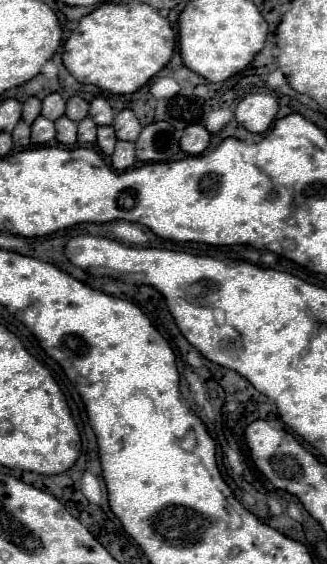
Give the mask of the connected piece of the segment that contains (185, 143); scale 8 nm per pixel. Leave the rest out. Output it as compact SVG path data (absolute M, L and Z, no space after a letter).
M192 124L184 130L184 134L180 138L180 148L186 154L196 156L196 154L202 154L208 148L208 142L210 142L208 130L202 124Z

